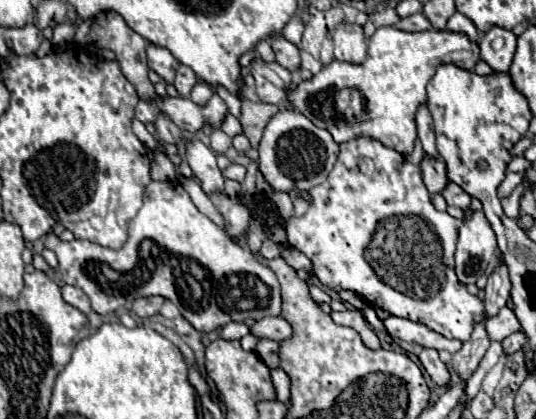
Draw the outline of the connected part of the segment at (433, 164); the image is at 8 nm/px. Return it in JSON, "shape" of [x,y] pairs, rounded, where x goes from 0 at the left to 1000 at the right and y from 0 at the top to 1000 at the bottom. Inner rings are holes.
{"shape":[[[793,370],[782,389],[782,403],[789,413],[789,437],[804,461],[823,461],[826,442],[834,437],[834,408],[826,384],[819,384],[815,375],[800,375]]]}

